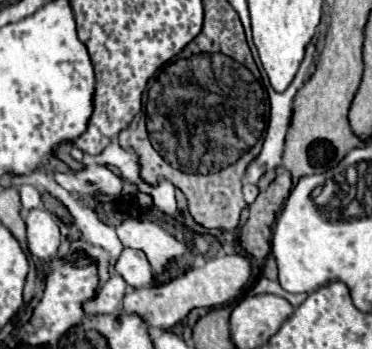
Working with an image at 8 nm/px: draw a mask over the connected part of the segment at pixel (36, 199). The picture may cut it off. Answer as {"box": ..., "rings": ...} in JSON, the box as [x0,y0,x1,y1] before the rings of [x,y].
{"box":[19,185,41,209],"rings":[[[21,185],[19,187],[19,195],[21,195],[21,205],[25,209],[37,209],[41,207],[41,193],[37,187],[33,185]]]}

